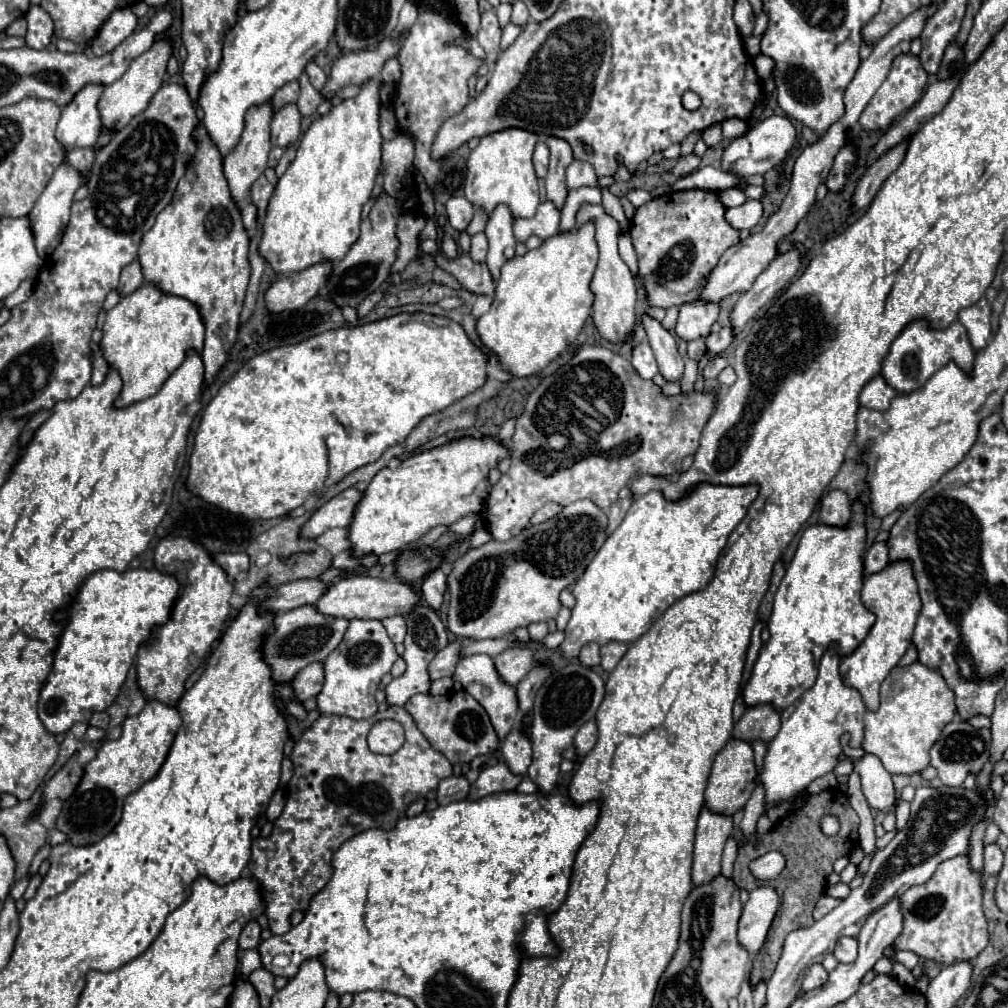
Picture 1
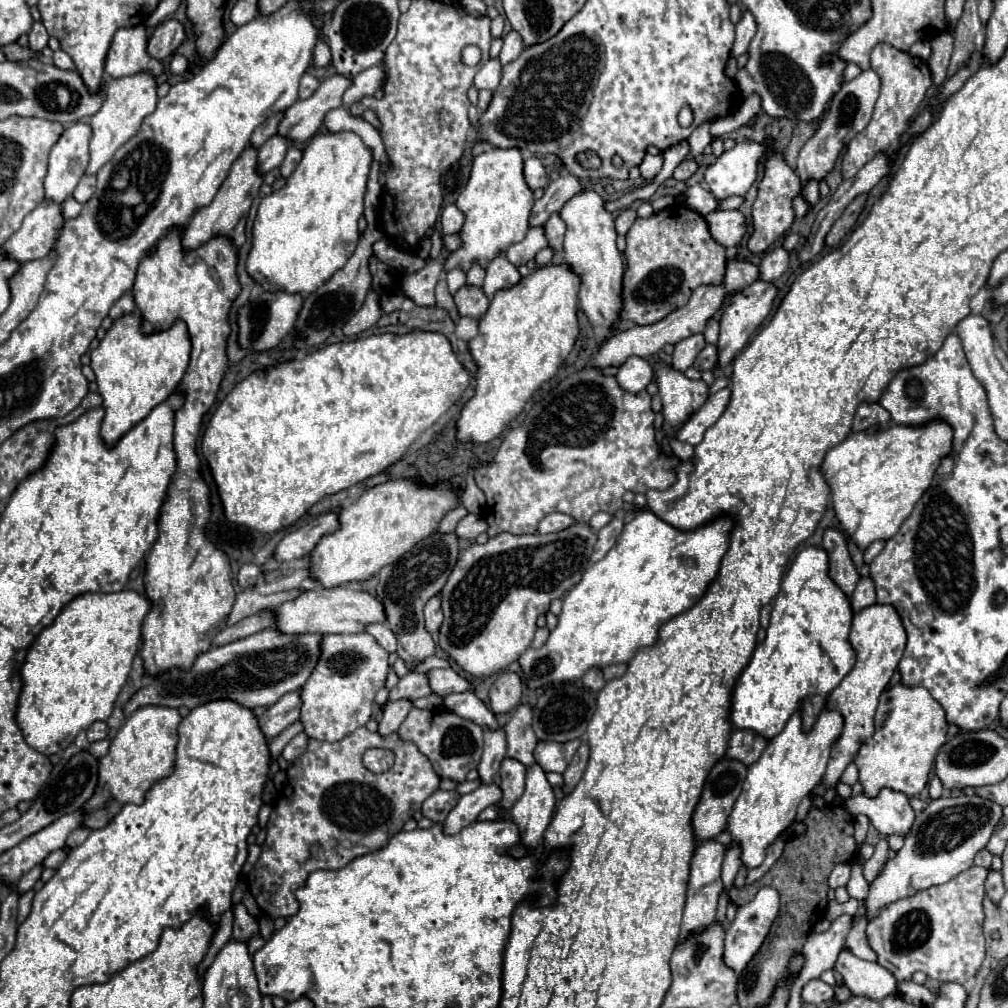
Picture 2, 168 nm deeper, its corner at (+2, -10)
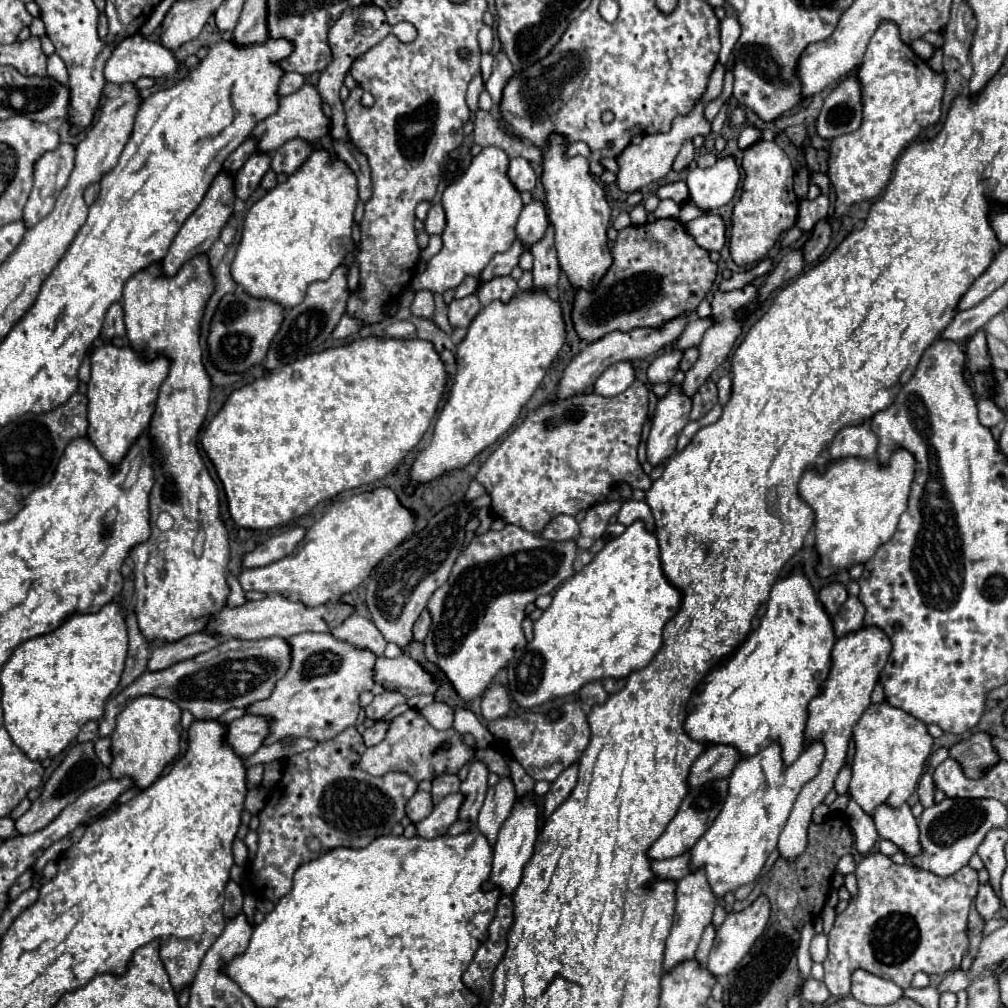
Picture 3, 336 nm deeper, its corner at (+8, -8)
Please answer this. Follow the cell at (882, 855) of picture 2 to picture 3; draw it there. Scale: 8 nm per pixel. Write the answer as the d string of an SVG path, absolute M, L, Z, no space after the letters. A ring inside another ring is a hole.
M869 853L861 859L855 869L859 895L849 901L849 907L837 915L835 925L829 933L829 955L823 961L825 967L825 985L835 997L849 995L851 973L855 969L867 969L873 975L891 979L901 989L911 985L911 979L917 971L945 975L949 971L961 969L963 953L969 951L969 931L967 915L969 907L977 895L979 879L977 871L969 865L959 869L955 875L937 877L929 871L917 871L911 865L895 865L883 853Z

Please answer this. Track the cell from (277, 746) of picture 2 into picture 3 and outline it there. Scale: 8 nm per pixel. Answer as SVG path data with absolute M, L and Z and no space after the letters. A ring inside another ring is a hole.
M253 765L247 769L247 787L255 787L261 783L263 777L263 765Z

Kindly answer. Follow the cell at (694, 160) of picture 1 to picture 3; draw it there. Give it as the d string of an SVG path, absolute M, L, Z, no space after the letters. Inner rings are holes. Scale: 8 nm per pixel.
M687 141L683 145L683 149L677 153L675 161L673 161L673 171L683 171L683 169L691 167L693 165L693 159L695 159L695 149L693 149L691 141Z

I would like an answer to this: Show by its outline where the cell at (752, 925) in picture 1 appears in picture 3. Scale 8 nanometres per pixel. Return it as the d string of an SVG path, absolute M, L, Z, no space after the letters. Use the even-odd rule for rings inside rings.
M759 895L747 909L735 913L727 913L727 919L723 921L723 925L717 929L717 937L713 943L713 949L709 953L709 961L707 961L707 969L719 977L719 975L727 975L729 971L733 971L739 961L749 953L749 949L753 947L755 939L765 931L767 919L769 919L769 911L771 911L771 903L767 899L767 895Z

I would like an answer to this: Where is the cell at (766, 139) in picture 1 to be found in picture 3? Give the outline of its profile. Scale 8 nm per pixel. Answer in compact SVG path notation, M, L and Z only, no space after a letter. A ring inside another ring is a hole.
M733 155L717 159L717 163L707 169L693 167L687 175L687 187L691 193L689 201L705 211L713 211L733 199L739 179L741 173Z

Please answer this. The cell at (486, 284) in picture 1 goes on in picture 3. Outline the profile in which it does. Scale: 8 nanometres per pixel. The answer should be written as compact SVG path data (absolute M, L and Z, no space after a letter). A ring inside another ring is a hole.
M475 295L453 299L449 303L449 321L453 327L469 327L469 323L479 313L479 309L481 309L481 303Z

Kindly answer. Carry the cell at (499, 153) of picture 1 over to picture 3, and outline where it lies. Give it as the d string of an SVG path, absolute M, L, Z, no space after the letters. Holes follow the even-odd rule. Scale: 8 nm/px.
M485 147L479 155L473 157L465 175L455 185L449 185L445 189L443 199L441 199L445 215L447 215L447 227L441 235L443 249L427 263L427 269L423 273L413 277L411 287L415 291L429 289L431 293L443 293L445 289L455 289L467 275L479 275L479 271L485 269L485 265L491 261L493 255L503 253L513 245L513 241L517 239L515 225L523 209L523 201L521 201L519 191L515 189L515 185L511 185L511 179L507 177L507 165L509 165L509 157L503 149Z

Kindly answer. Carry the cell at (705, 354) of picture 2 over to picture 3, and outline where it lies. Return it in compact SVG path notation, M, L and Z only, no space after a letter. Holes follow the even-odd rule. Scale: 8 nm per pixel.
M691 347L691 349L687 349L687 351L683 353L683 361L681 361L679 369L681 369L681 371L687 371L687 369L691 369L691 365L693 365L697 359L699 359L699 349L697 349L697 347Z

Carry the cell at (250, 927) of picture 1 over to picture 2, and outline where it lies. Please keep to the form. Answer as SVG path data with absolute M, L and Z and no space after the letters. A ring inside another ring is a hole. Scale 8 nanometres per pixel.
M243 903L233 905L233 939L249 941L259 931L255 917L251 917Z

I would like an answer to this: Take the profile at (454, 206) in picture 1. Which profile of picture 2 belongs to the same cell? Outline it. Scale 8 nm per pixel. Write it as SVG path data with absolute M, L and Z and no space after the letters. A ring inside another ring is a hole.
M447 205L441 213L441 229L443 233L459 233L463 227L463 213L455 205Z

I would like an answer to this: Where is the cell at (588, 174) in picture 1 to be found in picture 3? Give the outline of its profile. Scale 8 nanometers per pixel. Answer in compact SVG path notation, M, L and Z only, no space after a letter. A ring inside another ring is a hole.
M531 201L529 205L523 207L521 215L519 215L519 223L517 223L517 237L527 245L531 247L533 243L537 243L545 229L549 225L549 219L547 219L547 207L543 201Z

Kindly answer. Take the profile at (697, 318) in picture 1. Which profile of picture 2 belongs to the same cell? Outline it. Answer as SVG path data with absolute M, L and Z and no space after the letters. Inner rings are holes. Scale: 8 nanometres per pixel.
M697 333L697 335L691 335L691 337L683 339L681 343L677 343L677 345L675 345L671 367L683 373L685 369L689 369L689 367L693 365L695 357L699 355L699 351L701 351L703 347L705 347L705 339L703 339L703 335L701 335L701 333Z

